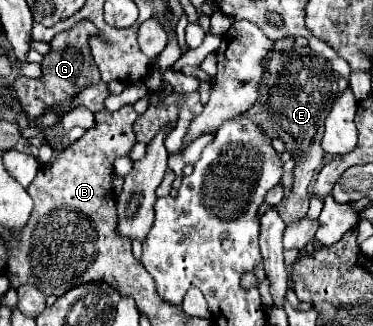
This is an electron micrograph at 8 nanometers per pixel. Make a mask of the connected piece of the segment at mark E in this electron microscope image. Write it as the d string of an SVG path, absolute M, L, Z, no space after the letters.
M295 47L285 55L271 55L271 59L267 59L263 83L259 83L259 99L255 101L255 107L243 113L243 117L259 125L265 135L271 139L281 139L287 153L291 153L295 161L293 189L289 197L277 205L279 215L287 225L301 219L309 209L309 183L313 179L313 173L323 167L325 151L321 147L321 139L327 113L331 113L331 103L335 103L335 99L337 81L331 63L327 63L323 55L311 51L309 47Z

